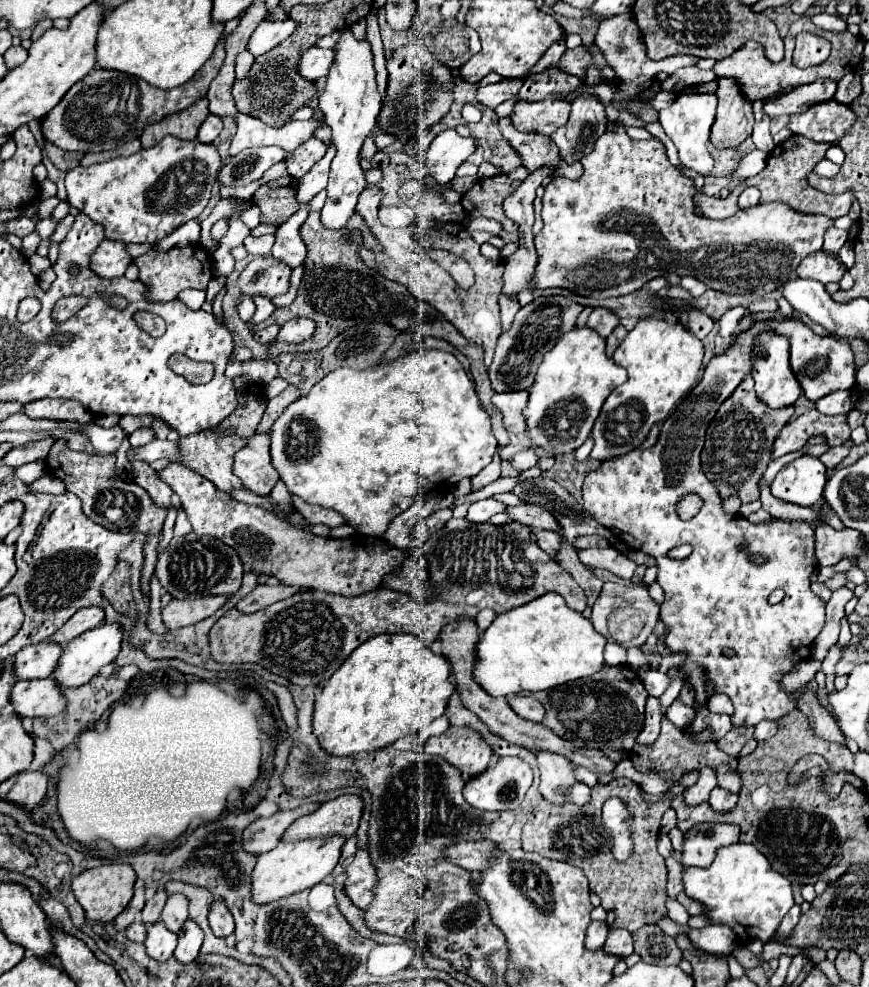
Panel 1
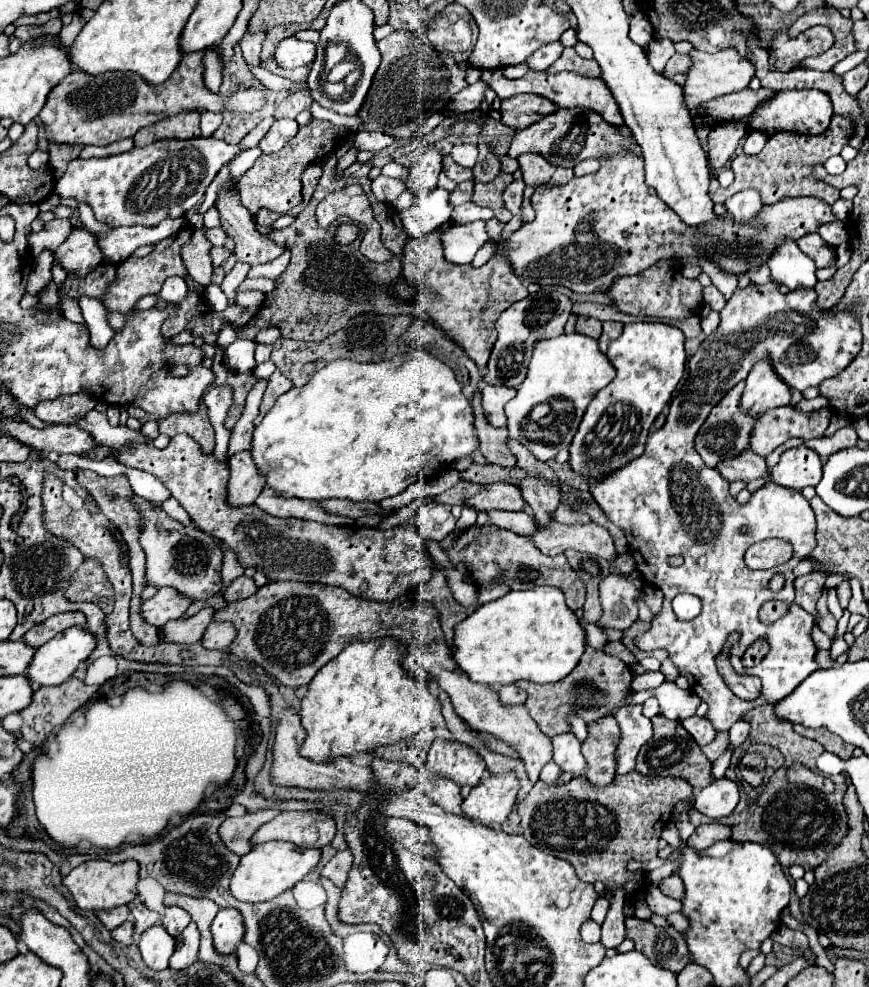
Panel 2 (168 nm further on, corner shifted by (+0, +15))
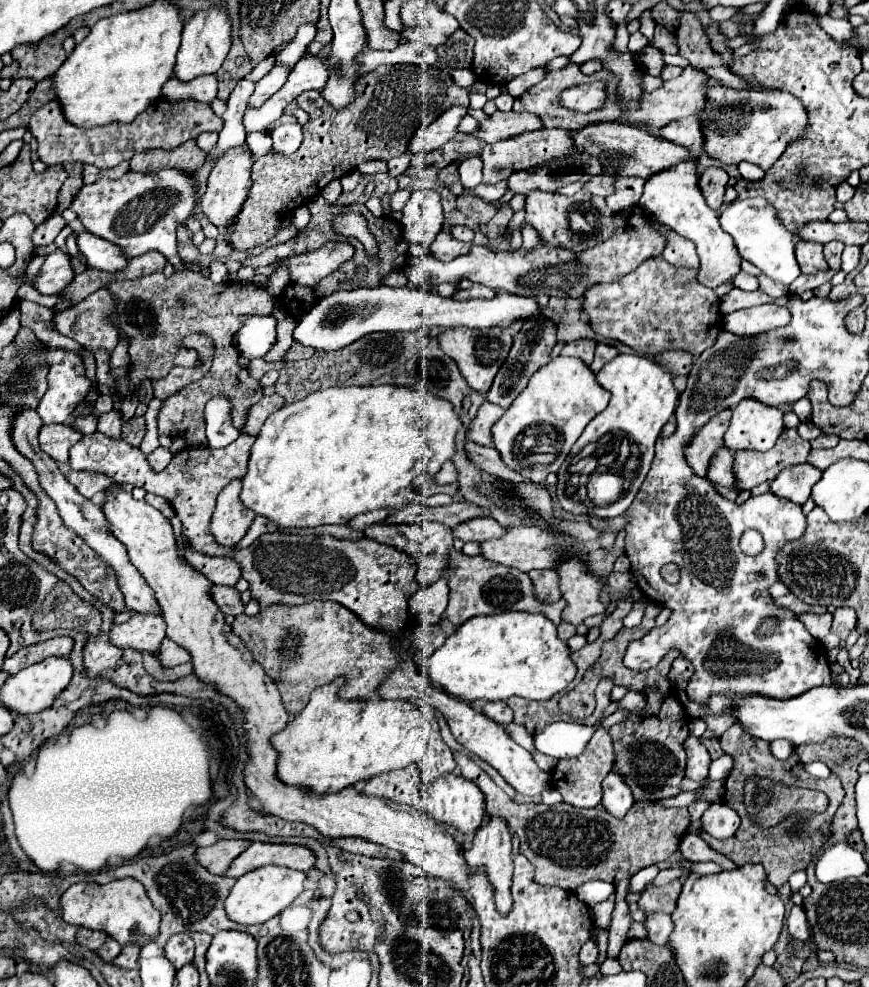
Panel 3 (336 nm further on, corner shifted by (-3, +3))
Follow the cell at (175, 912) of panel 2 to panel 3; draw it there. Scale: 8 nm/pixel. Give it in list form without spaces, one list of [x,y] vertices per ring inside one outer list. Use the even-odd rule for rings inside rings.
[[[173,934],[165,946],[165,958],[173,964],[175,970],[181,970],[185,964],[193,962],[195,944],[189,934]]]

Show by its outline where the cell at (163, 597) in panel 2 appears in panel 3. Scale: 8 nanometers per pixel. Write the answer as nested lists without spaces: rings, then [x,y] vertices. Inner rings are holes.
[[[133,614],[127,622],[113,626],[109,642],[117,648],[131,648],[137,652],[155,654],[165,638],[165,622],[161,616],[137,616]]]

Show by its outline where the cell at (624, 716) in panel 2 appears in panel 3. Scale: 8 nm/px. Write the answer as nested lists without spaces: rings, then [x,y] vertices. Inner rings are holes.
[[[611,772],[605,780],[603,780],[603,808],[615,816],[615,818],[623,818],[627,814],[627,810],[633,806],[633,794],[629,792],[629,786],[621,780],[621,776],[617,776],[615,772]]]

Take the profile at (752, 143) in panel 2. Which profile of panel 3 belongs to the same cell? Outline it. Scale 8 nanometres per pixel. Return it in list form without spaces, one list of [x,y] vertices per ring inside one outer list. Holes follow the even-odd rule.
[[[741,162],[739,166],[739,172],[741,172],[741,178],[743,180],[749,180],[749,182],[759,182],[765,178],[765,170],[761,170],[759,166],[755,164],[749,164],[749,162]]]

